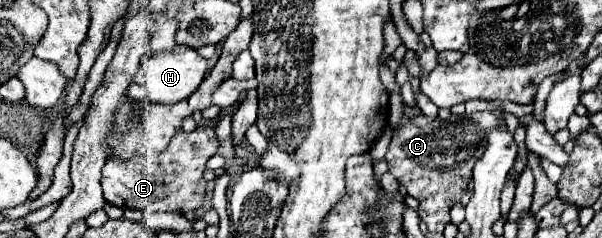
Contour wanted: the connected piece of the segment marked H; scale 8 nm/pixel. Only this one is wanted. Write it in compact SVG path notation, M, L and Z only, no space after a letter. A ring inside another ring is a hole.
M175 45L169 51L161 51L161 53L143 57L135 83L145 89L151 103L171 105L177 101L185 101L185 97L189 97L189 93L193 93L193 89L197 89L197 85L201 85L205 75L207 75L207 61L195 49Z

